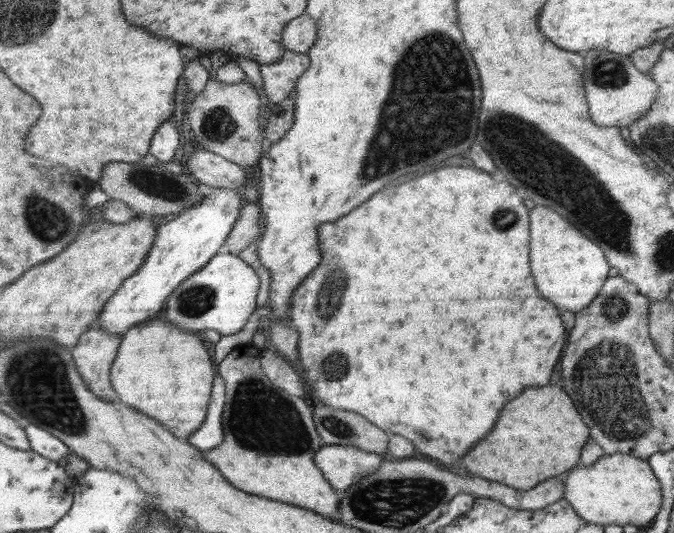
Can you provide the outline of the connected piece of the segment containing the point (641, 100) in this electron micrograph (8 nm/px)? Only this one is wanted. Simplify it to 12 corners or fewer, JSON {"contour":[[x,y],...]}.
{"contour":[[584,56],[589,115],[624,127],[658,94],[629,56]]}

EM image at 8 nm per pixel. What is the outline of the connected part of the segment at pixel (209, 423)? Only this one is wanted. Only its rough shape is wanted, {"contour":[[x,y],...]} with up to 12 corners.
{"contour":[[213,376],[206,420],[187,441],[200,451],[224,440],[225,384]]}

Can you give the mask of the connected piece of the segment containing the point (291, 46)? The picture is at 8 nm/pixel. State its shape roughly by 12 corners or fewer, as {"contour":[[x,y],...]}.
{"contour":[[304,13],[284,27],[286,50],[307,54],[317,39],[315,20]]}

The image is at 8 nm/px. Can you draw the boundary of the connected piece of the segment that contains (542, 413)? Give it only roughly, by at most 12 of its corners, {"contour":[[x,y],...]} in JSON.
{"contour":[[560,386],[526,388],[464,456],[528,490],[574,468],[590,431]]}

